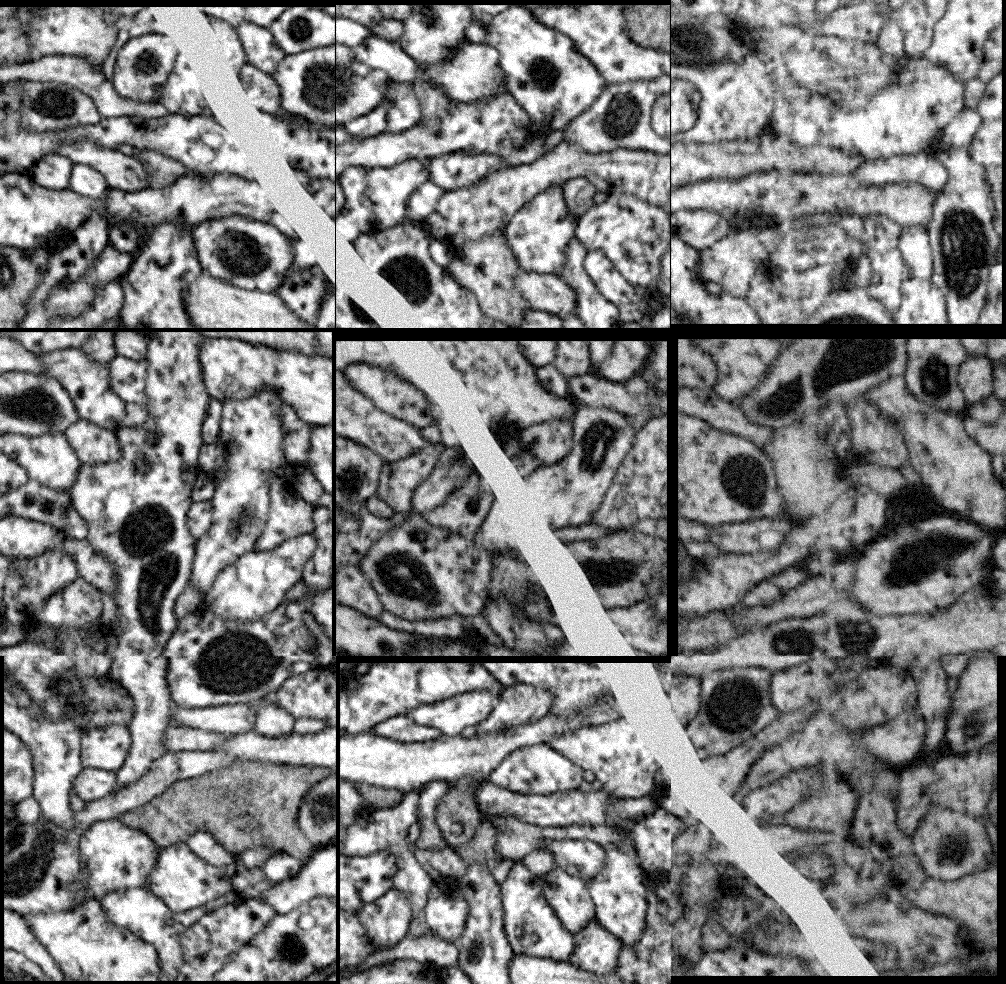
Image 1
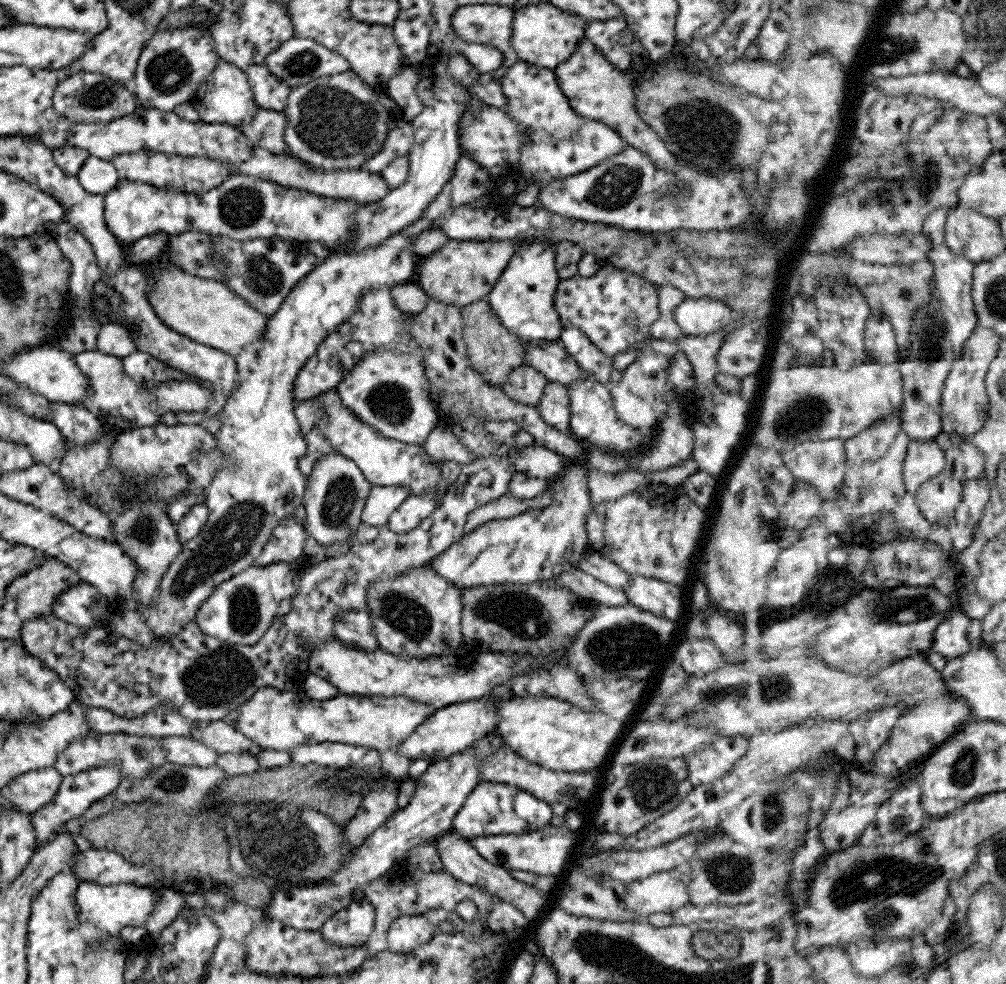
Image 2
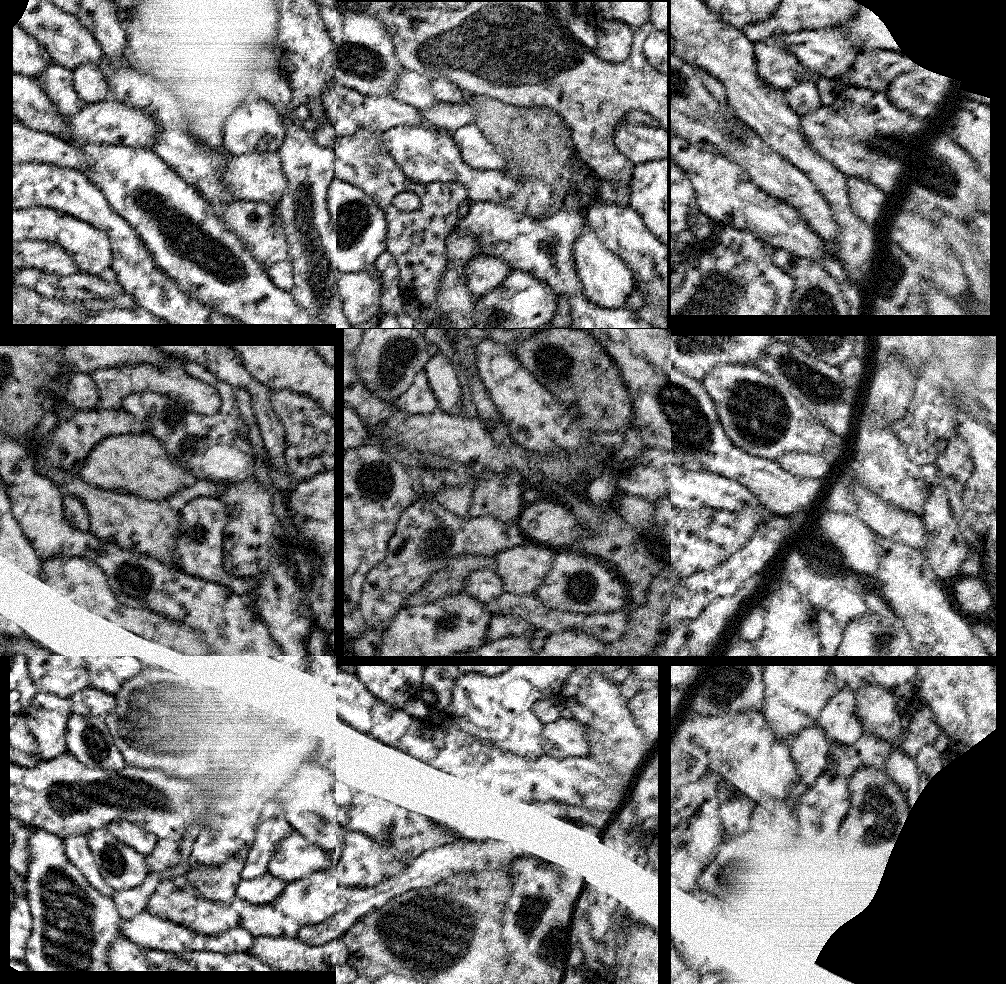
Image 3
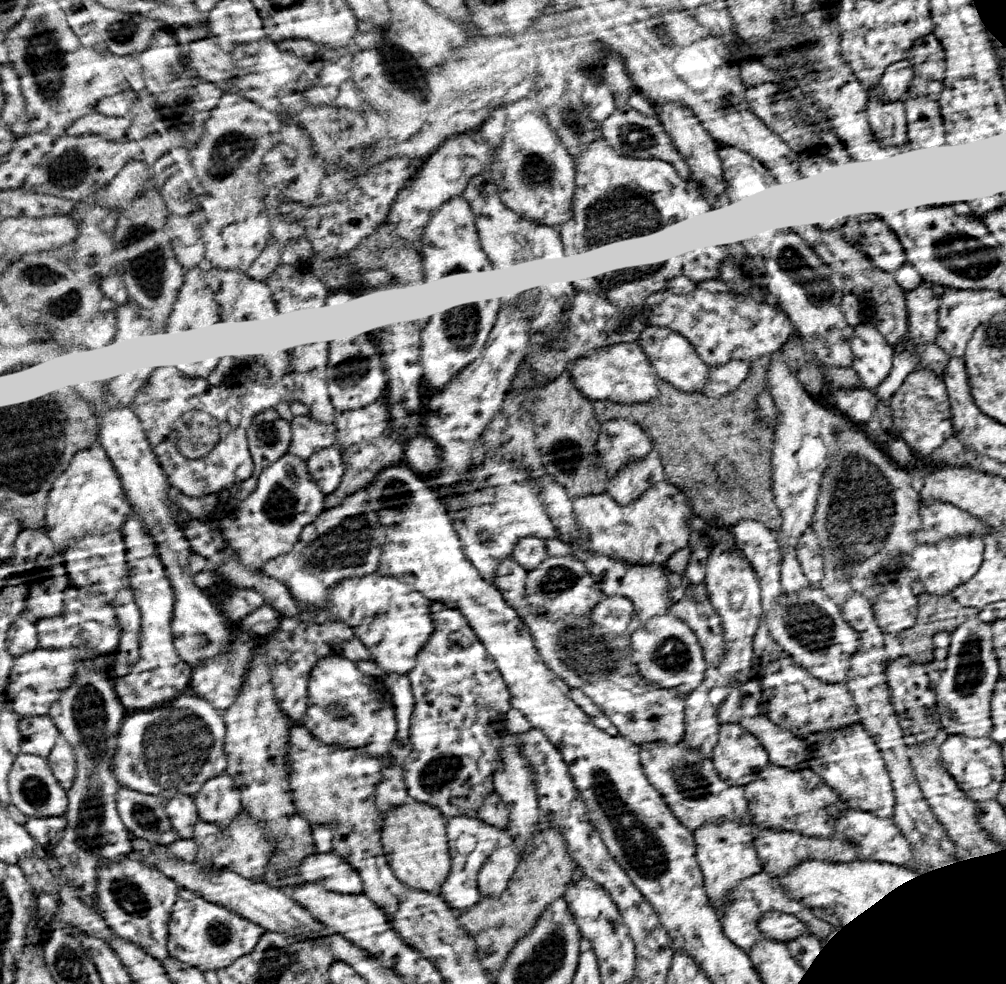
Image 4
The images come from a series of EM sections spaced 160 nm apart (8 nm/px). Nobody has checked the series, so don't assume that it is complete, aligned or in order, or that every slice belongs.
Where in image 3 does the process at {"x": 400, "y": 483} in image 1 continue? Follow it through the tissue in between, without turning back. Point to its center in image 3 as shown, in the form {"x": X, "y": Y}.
{"x": 418, "y": 397}

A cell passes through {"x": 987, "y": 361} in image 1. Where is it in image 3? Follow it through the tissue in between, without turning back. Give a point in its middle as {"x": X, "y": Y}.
{"x": 839, "y": 719}

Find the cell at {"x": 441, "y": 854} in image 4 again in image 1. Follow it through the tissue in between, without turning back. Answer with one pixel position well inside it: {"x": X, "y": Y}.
{"x": 222, "y": 311}

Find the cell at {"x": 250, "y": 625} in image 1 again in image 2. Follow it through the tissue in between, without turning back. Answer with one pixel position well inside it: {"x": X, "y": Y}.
{"x": 202, "y": 678}

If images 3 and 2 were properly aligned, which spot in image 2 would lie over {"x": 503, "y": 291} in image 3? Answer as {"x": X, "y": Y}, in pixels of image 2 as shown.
{"x": 397, "y": 643}

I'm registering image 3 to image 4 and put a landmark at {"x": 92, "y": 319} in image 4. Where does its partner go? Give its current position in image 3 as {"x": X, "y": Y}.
{"x": 534, "y": 865}

